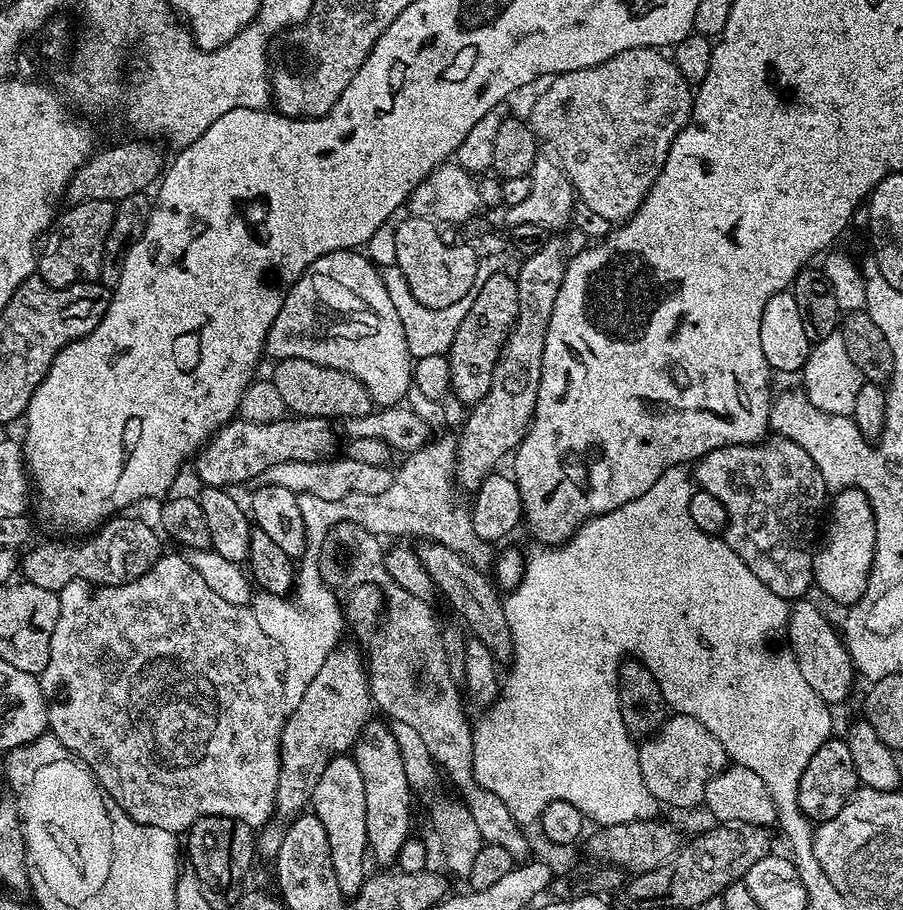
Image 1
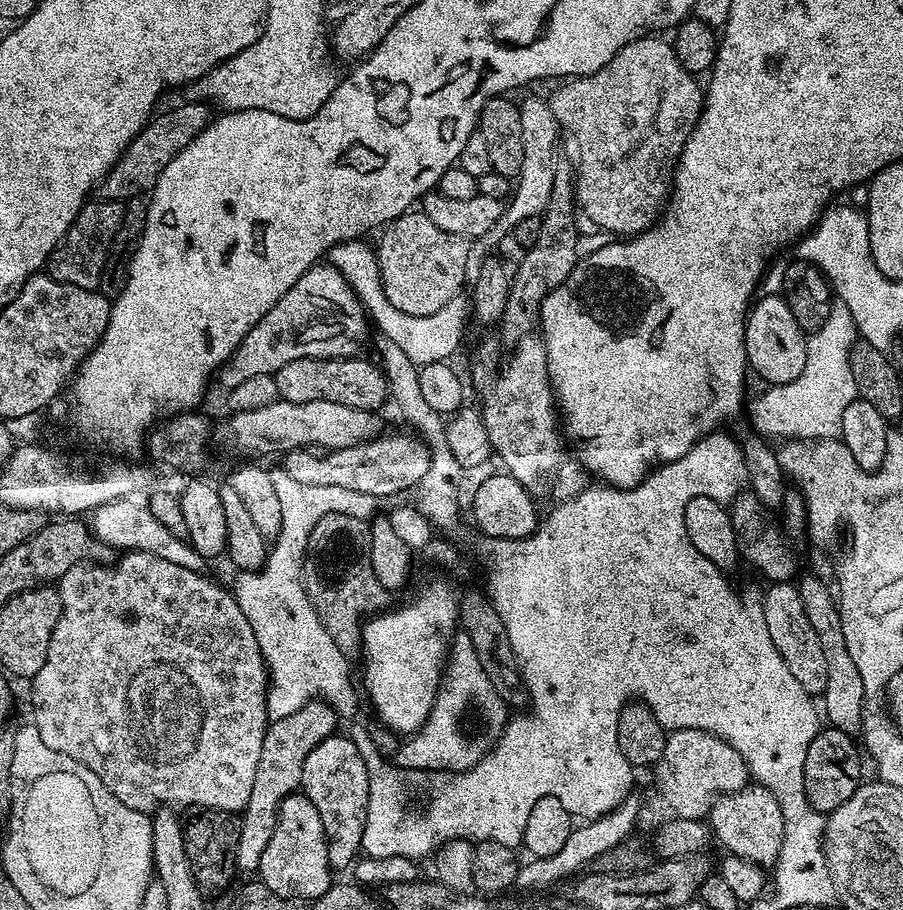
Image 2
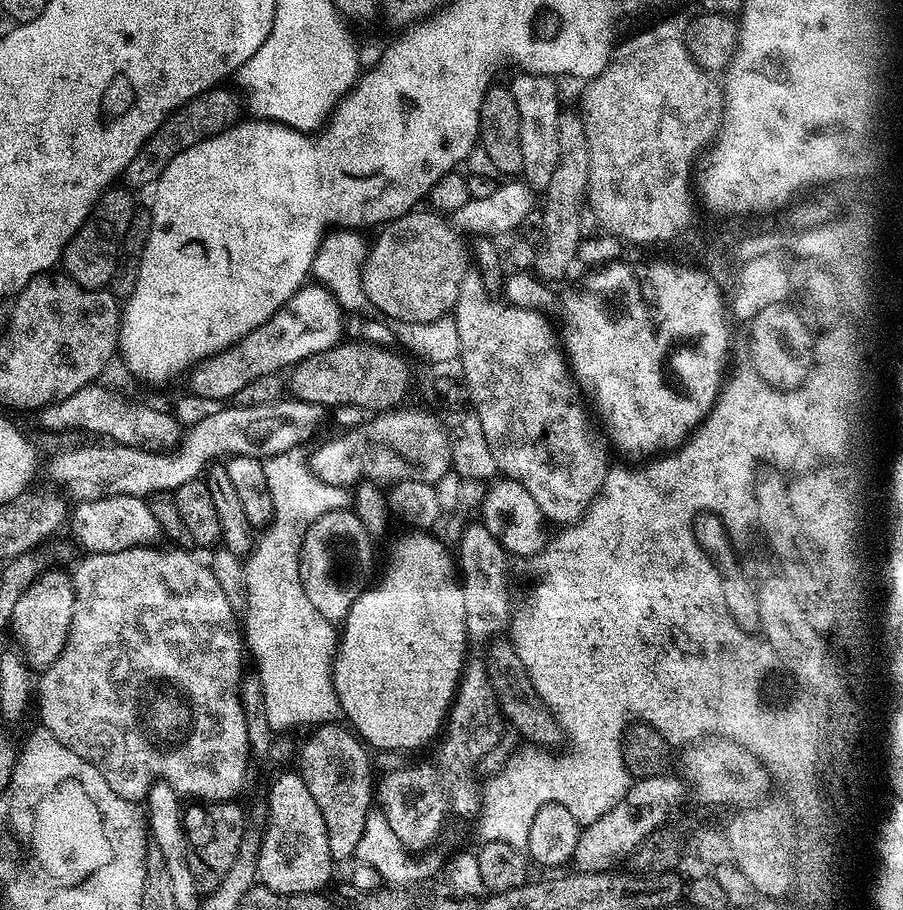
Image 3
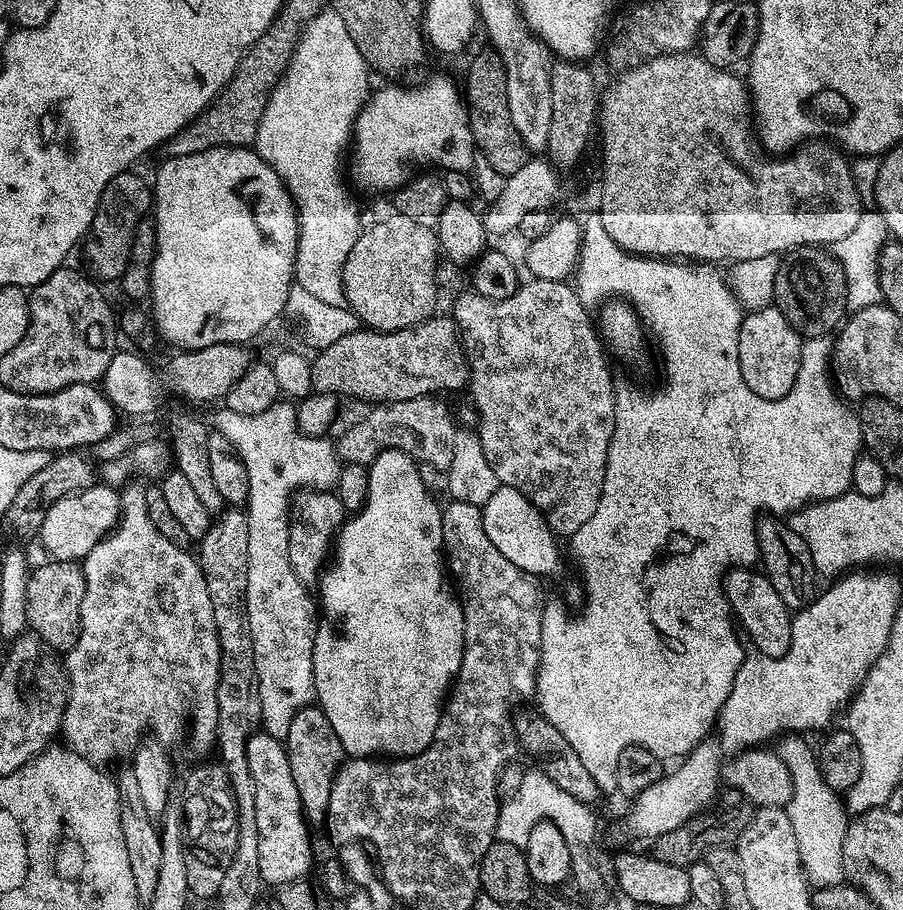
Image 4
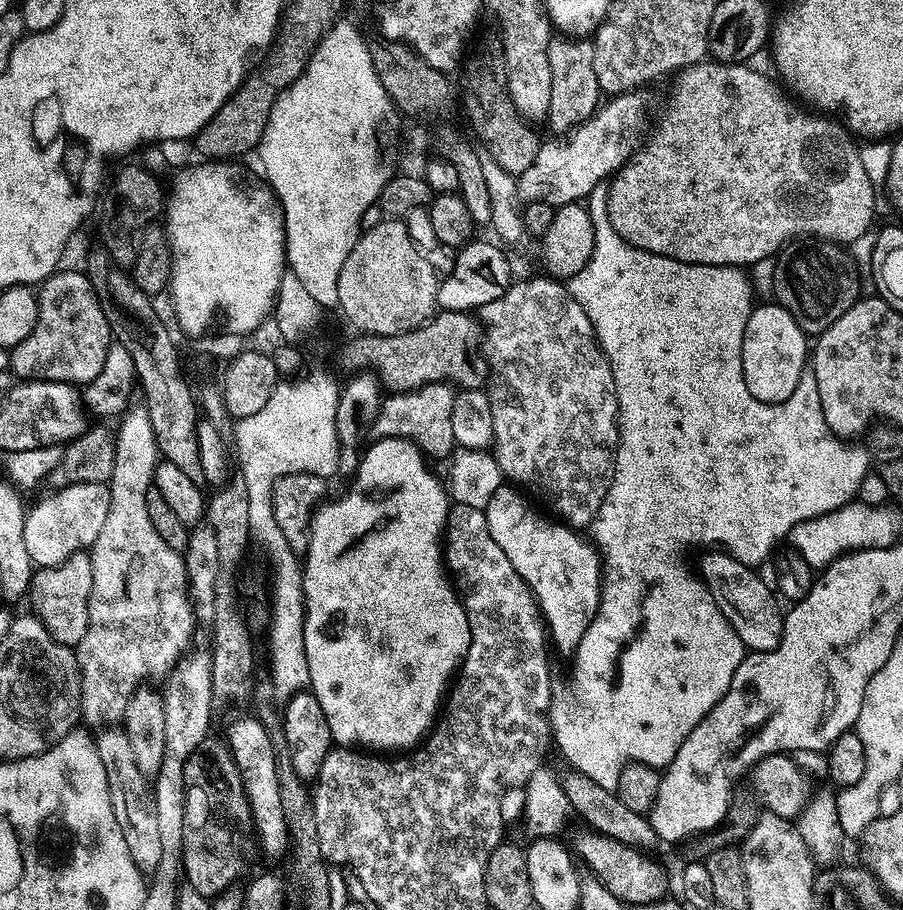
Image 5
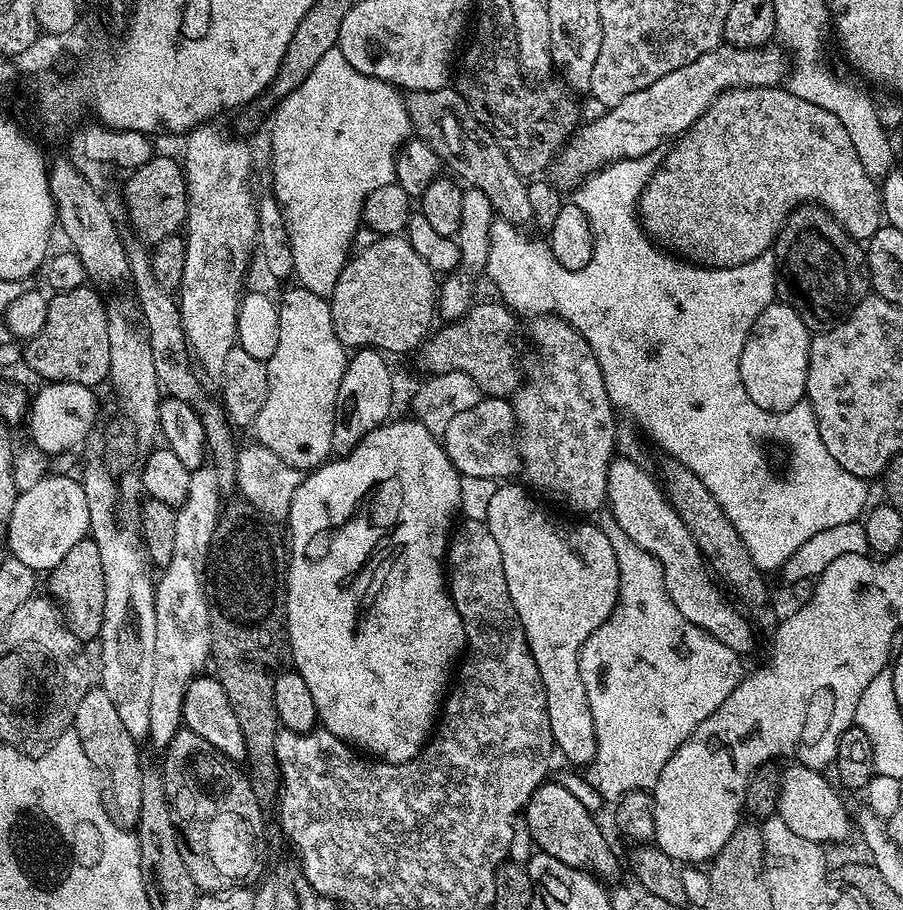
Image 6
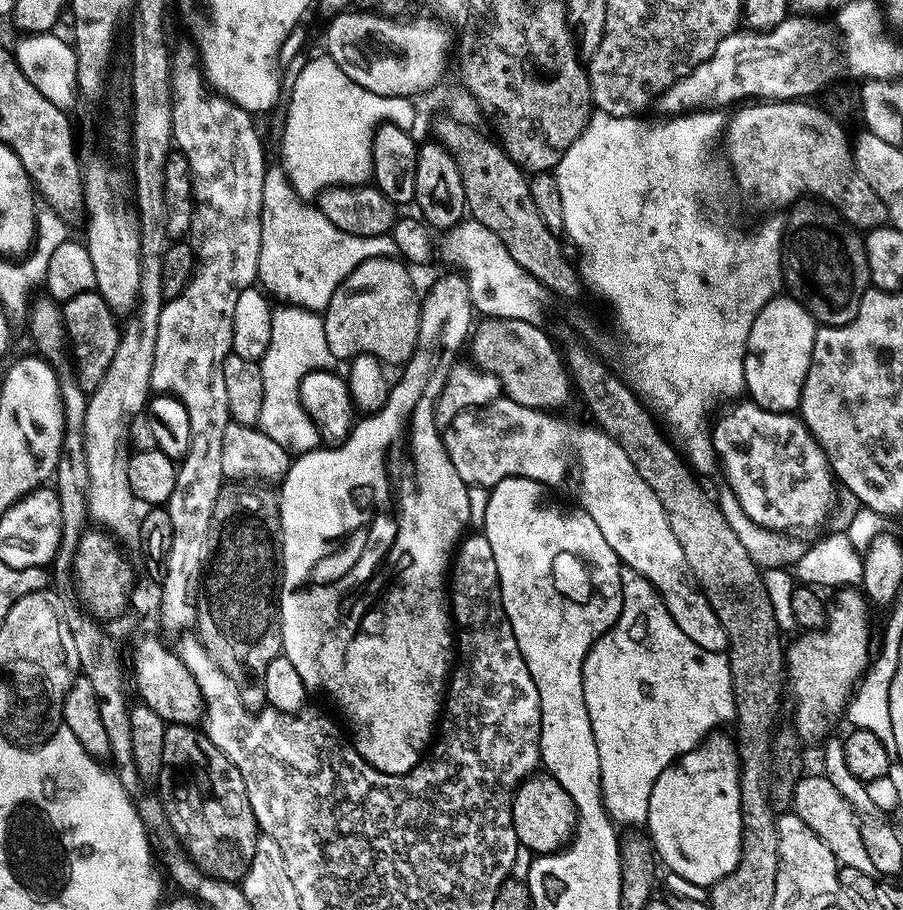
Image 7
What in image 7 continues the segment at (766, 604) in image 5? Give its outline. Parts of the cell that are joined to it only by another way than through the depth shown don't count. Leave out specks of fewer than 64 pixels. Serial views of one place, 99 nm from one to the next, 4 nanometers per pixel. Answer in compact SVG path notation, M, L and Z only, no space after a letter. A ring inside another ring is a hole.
M589 426L576 436L576 460L580 463L580 476L584 479L579 507L594 519L621 563L635 569L656 587L674 622L678 622L678 630L682 630L686 638L698 642L702 650L724 652L728 648L726 630L722 622L718 622L718 614L714 614L710 602L692 577L686 554L682 554L682 546L678 538L674 538L674 530L670 530L662 502L658 502L654 490L635 469L634 462L630 462L626 450L622 450L614 438L599 428Z

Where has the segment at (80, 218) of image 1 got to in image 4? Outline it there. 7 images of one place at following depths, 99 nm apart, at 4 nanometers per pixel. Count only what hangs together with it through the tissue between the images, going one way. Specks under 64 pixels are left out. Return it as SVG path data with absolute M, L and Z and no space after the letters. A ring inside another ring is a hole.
M136 170L118 174L106 186L106 190L100 196L98 210L88 227L88 235L82 241L84 260L89 268L87 271L97 281L119 281L121 274L126 270L126 262L130 262L130 246L134 246L134 234L140 221L153 211L152 196L154 197L154 192L149 181L147 184Z

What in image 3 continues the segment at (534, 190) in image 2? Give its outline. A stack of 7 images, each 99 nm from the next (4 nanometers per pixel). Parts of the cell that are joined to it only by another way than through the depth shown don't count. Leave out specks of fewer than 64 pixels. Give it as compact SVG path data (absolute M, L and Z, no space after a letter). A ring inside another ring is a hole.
M518 74L510 81L518 106L518 138L522 142L522 176L533 189L543 190L558 162L558 118L562 111L556 94L557 81L551 76Z

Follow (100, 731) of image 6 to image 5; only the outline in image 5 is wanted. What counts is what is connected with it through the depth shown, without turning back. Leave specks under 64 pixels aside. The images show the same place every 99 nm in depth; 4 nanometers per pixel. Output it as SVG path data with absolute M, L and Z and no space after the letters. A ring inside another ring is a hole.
M104 726L99 733L95 733L96 749L98 758L102 758L102 767L106 770L106 782L110 786L110 806L114 810L114 818L118 822L118 830L122 830L122 839L126 842L126 850L130 850L130 858L140 868L140 871L148 874L165 863L162 856L161 837L158 835L157 815L155 813L155 798L153 796L153 785L149 777L138 770L138 762L134 762L134 750L130 747L130 738L126 738L123 727Z

